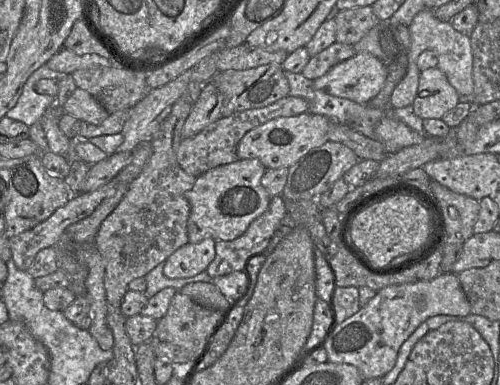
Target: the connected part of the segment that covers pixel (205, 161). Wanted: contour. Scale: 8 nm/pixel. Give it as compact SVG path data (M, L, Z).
M288 95L263 108L244 110L228 117L221 117L197 135L182 139L177 151L177 161L187 174L194 177L199 177L215 167L236 162L239 160L237 145L248 131L275 118L296 116L308 112L308 107L305 99Z

